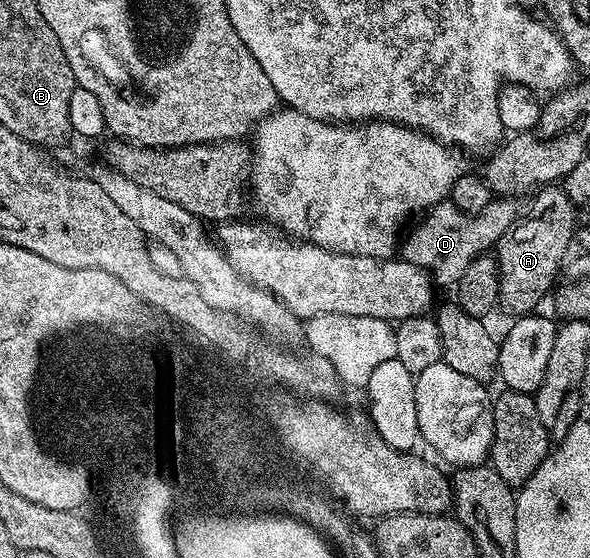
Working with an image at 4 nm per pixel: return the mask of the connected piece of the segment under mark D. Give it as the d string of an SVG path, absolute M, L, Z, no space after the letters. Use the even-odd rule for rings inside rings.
M450 199L438 201L418 218L419 226L402 238L402 260L427 270L440 286L454 286L461 279L465 267L469 267L473 259L484 256L490 245L491 248L498 246L509 231L521 209L515 201L518 200L492 199L482 211L472 214L460 211Z

